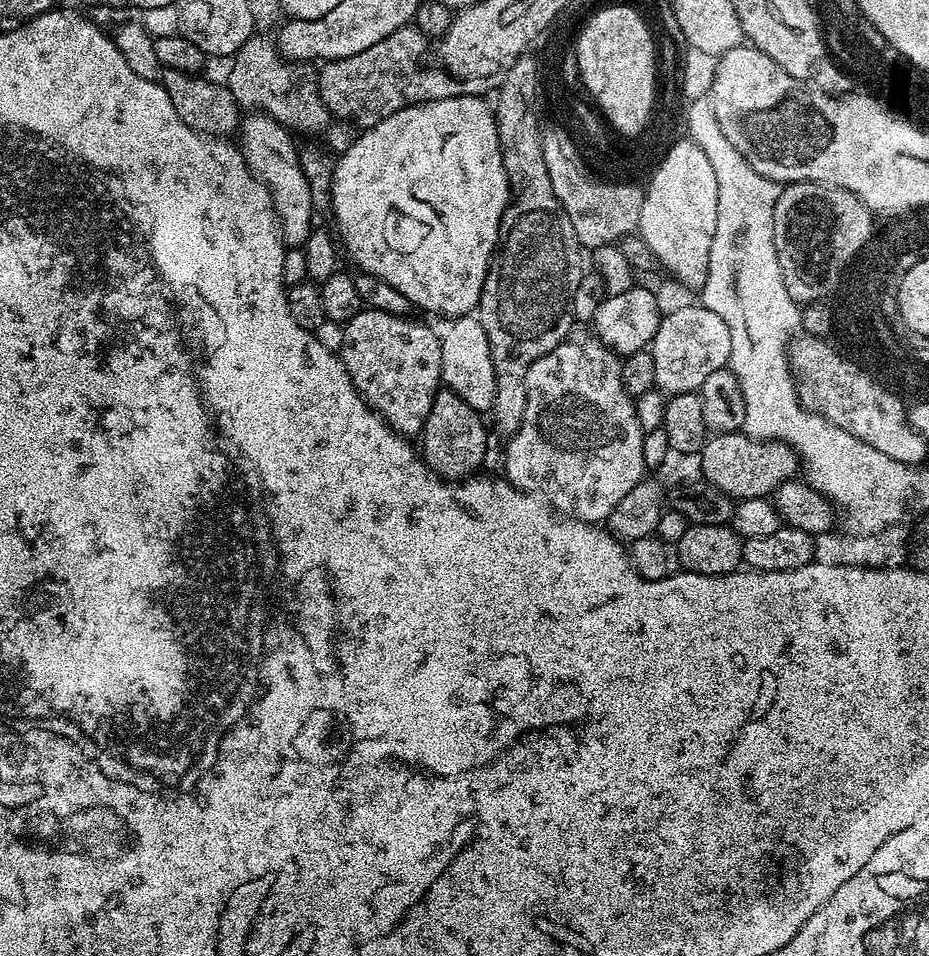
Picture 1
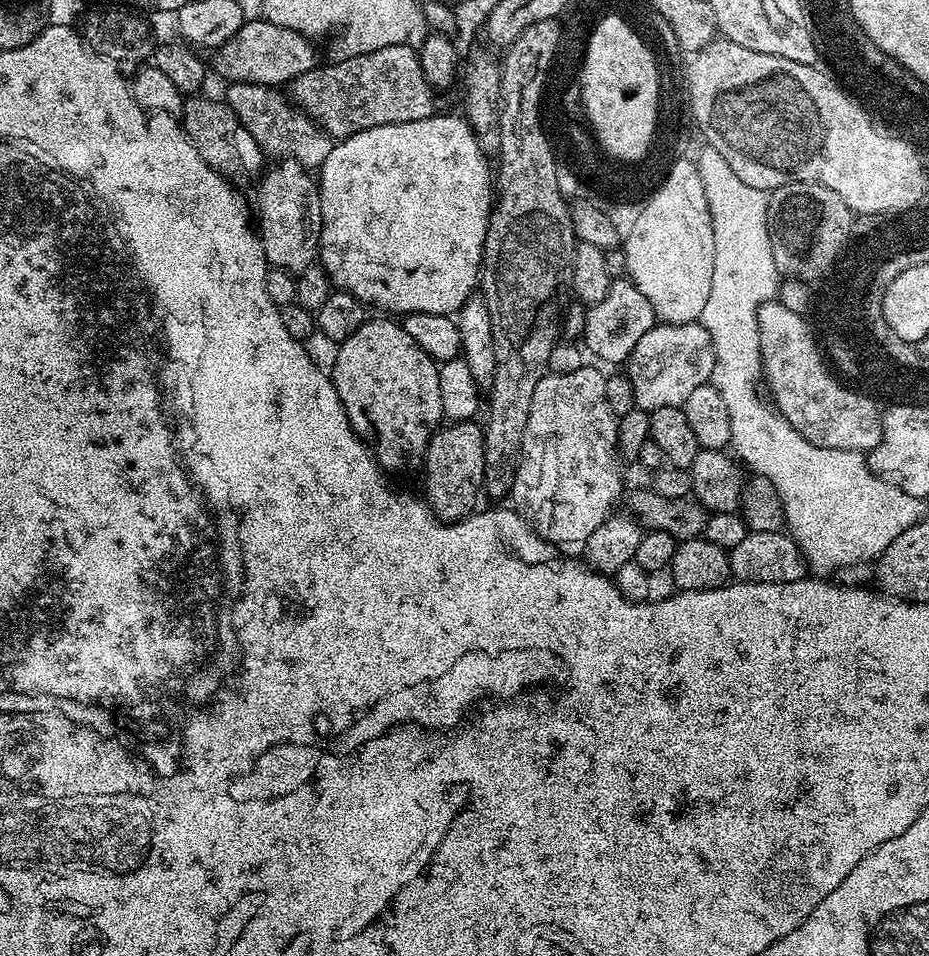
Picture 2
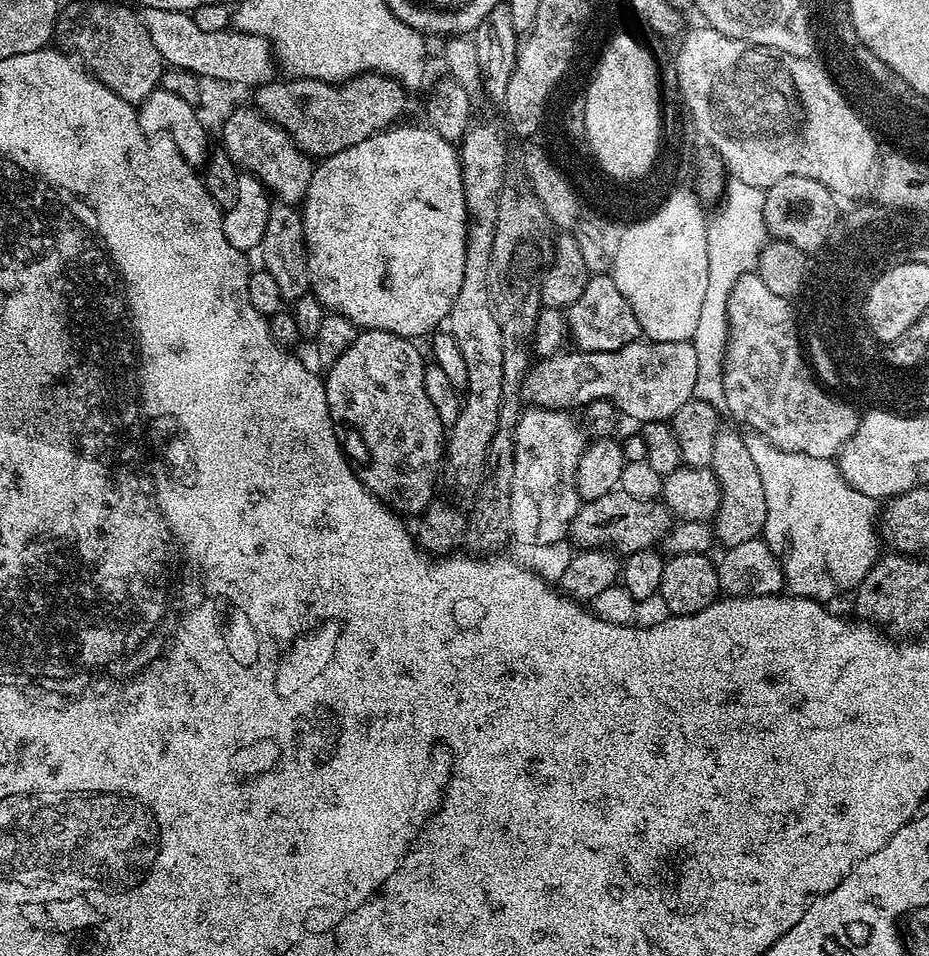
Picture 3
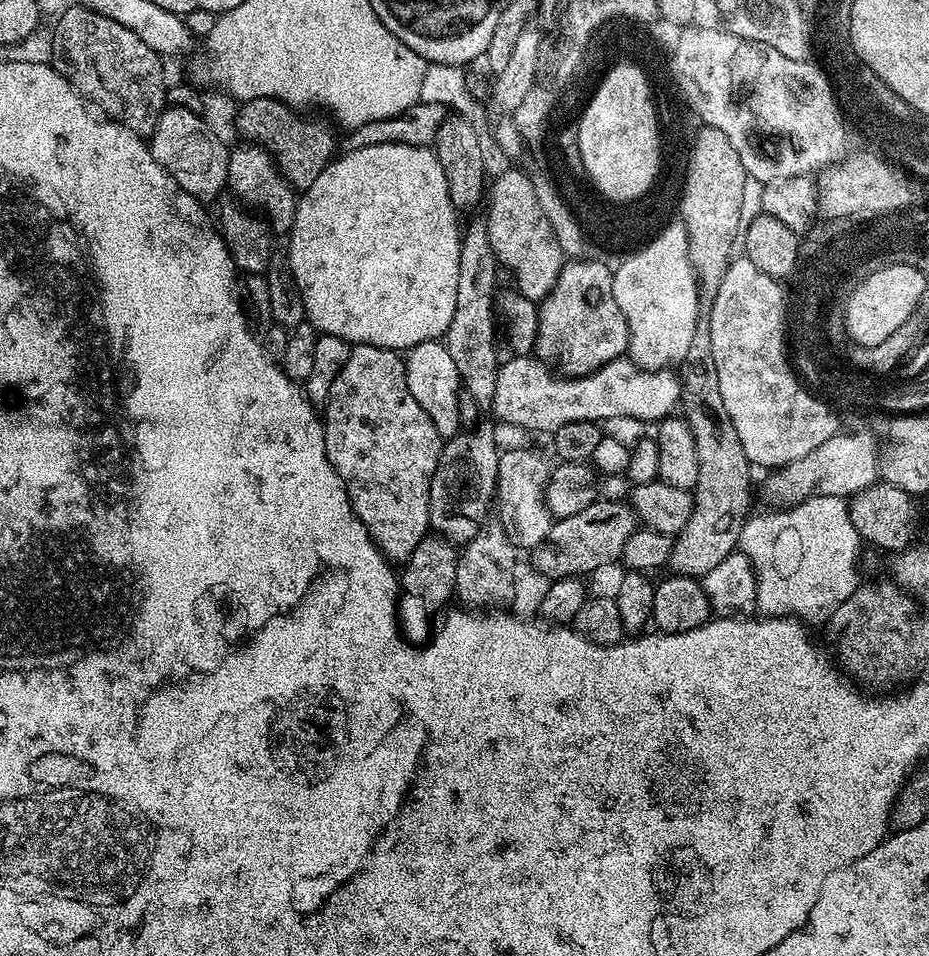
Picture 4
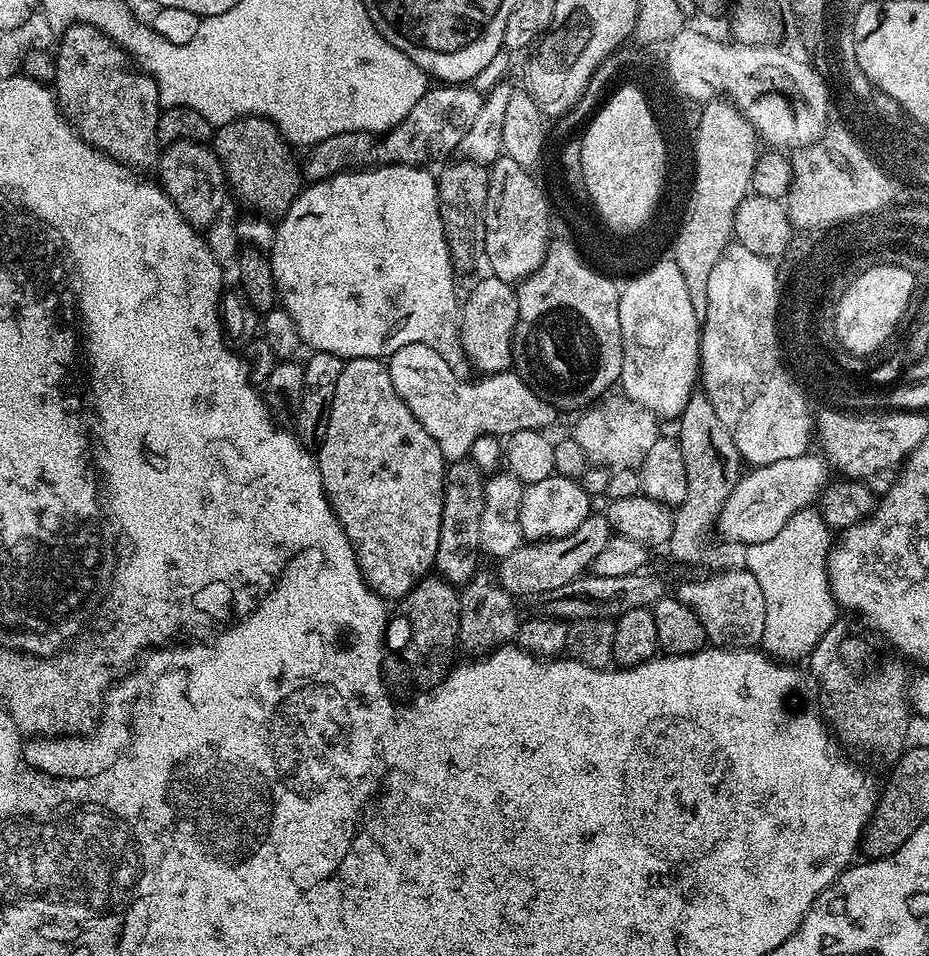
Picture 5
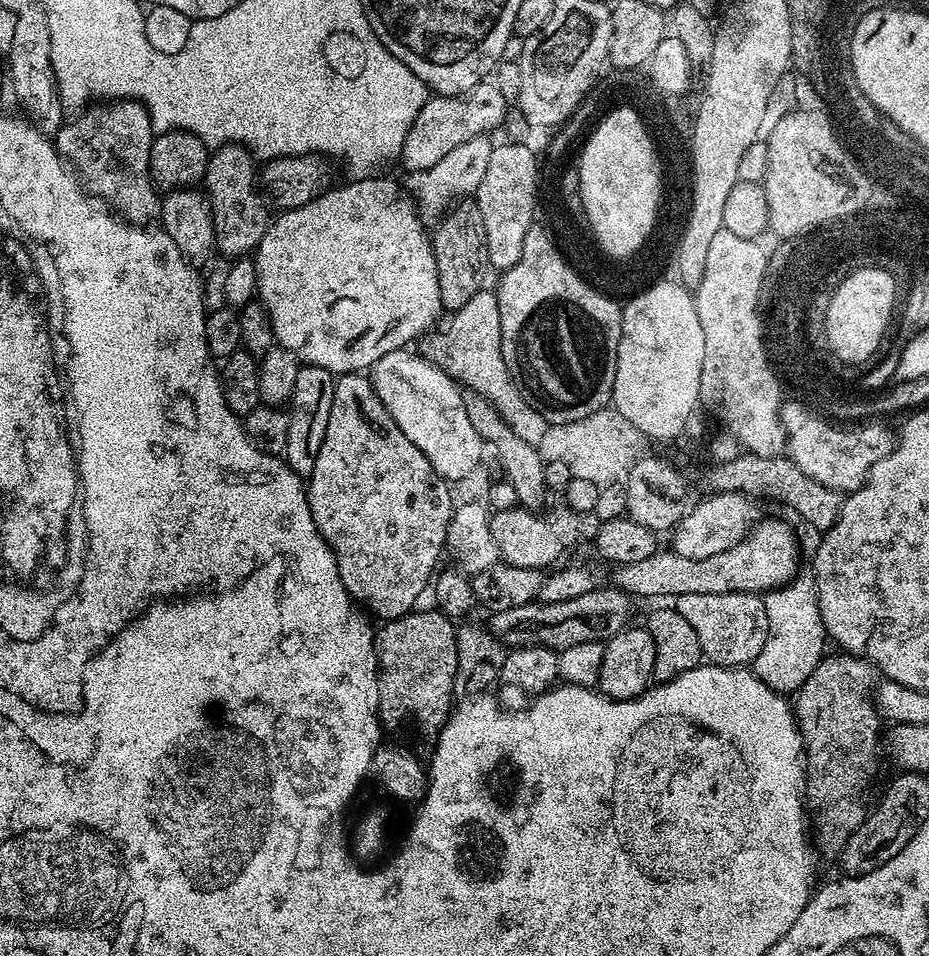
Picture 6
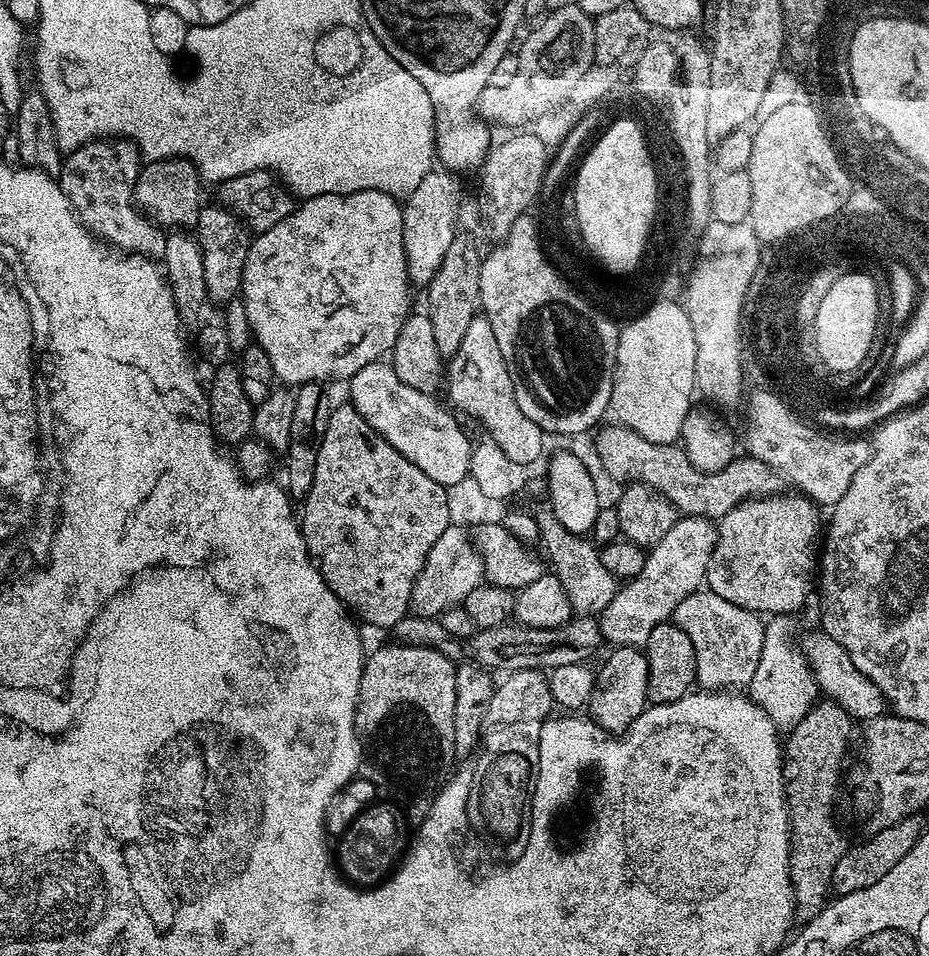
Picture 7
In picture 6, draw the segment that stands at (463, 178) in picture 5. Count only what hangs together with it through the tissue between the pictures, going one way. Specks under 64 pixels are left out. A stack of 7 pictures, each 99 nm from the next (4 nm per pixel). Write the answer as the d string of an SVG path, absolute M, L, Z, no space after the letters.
M464 198L453 204L435 232L431 241L438 266L438 294L443 311L453 314L486 284L484 268L489 267L486 230L482 226L482 214L475 199Z

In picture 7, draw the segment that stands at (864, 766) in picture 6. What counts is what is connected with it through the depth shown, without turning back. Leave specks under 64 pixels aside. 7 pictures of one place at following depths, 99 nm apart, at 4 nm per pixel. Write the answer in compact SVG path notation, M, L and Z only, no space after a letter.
M824 698L813 704L812 709L798 722L786 738L786 765L784 778L788 797L788 832L792 835L790 846L790 882L792 883L792 903L797 921L813 920L825 904L829 903L832 892L834 866L842 858L846 847L844 832L836 821L836 787L842 783L842 769L845 767L844 751L848 748L848 739L852 736L854 721L842 706L833 700Z

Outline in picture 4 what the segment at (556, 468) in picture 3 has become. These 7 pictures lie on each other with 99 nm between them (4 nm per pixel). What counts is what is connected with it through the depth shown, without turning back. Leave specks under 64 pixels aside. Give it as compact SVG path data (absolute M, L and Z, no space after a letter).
M512 448L501 451L498 466L498 482L496 495L498 508L504 513L498 516L499 524L504 527L508 537L515 543L517 549L535 550L543 544L550 534L554 523L552 511L544 501L544 491L548 485L550 463L536 448Z

